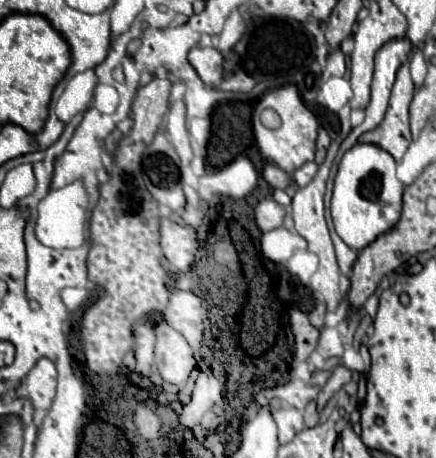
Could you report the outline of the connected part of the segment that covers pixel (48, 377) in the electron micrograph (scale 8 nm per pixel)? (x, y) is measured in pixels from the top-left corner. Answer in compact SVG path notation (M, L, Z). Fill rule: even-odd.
M40 358L40 362L28 372L26 384L34 408L48 410L56 394L56 366L52 366L52 360Z

